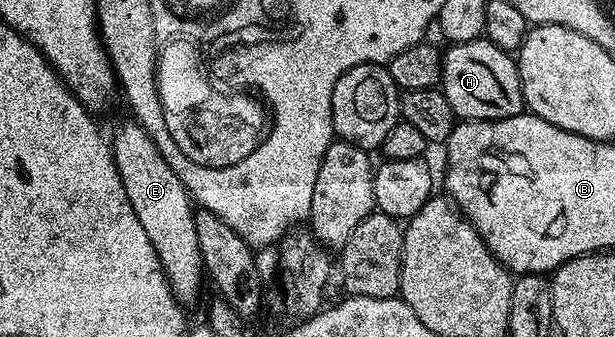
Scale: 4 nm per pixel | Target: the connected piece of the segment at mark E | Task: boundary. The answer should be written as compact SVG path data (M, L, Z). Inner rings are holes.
M128 121L121 124L116 129L115 136L110 136L109 142L121 185L125 185L125 197L129 197L129 205L133 205L137 221L141 221L153 249L157 249L157 257L176 301L181 305L188 305L198 297L199 290L205 284L201 249L197 249L193 200L181 177L173 173L169 161L161 157L161 149L153 145L149 133L145 133L139 123Z

